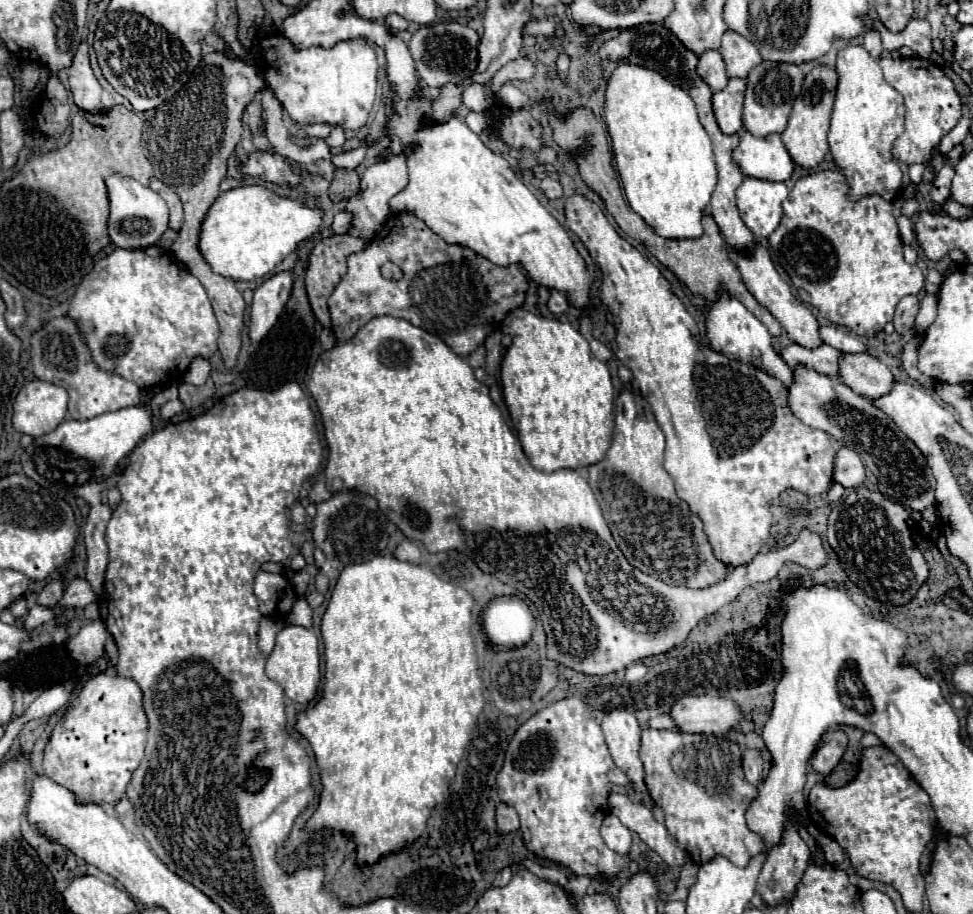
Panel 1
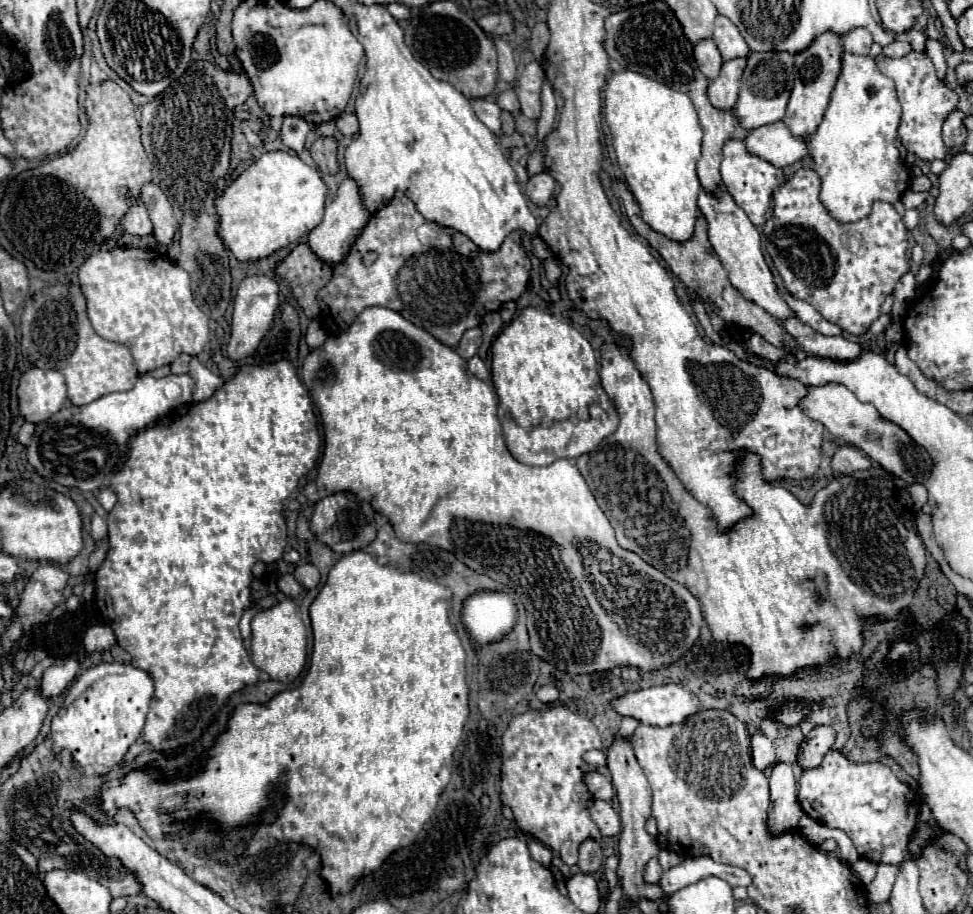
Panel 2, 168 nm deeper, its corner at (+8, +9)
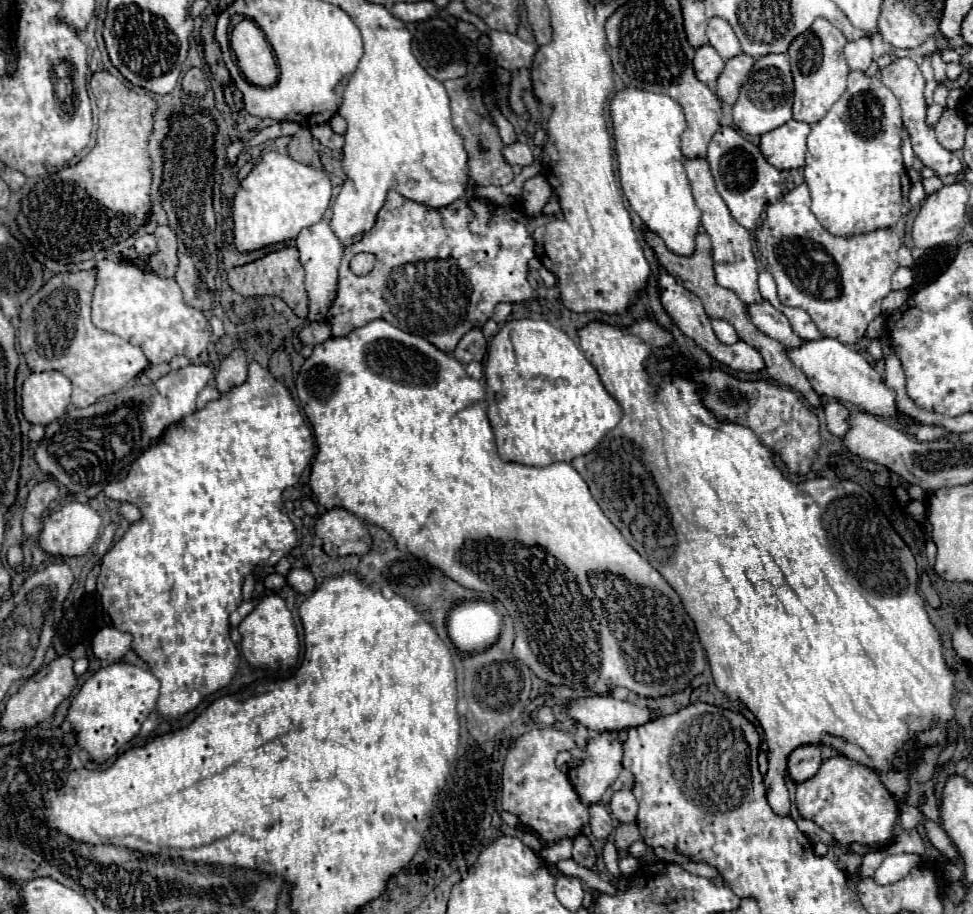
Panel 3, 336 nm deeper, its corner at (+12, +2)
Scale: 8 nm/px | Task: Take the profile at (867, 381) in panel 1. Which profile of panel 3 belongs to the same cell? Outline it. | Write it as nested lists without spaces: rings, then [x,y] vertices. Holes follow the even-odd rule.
[[[761,300],[759,304],[747,304],[747,314],[761,332],[779,340],[783,346],[793,348],[803,344],[803,340],[797,334],[793,334],[789,320],[779,310],[775,310],[767,300]]]

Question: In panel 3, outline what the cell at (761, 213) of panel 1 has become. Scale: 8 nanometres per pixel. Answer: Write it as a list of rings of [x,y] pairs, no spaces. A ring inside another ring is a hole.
[[[721,126],[715,132],[707,146],[707,162],[711,164],[717,192],[725,200],[731,216],[747,230],[755,230],[759,226],[765,206],[777,200],[783,194],[783,188],[793,188],[791,172],[771,166],[761,150],[731,126]]]

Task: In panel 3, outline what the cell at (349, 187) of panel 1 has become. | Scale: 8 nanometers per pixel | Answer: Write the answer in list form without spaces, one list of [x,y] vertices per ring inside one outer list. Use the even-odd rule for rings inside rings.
[[[301,128],[289,142],[287,150],[289,150],[289,156],[293,160],[299,160],[303,164],[309,164],[309,166],[317,166],[319,168],[319,156],[317,152],[313,150],[313,144],[311,144],[311,132],[307,128]]]

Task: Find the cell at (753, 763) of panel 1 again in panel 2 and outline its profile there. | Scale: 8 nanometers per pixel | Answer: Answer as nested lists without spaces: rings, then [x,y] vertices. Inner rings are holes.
[[[753,735],[751,737],[751,763],[763,771],[765,767],[769,767],[775,761],[775,753],[773,753],[773,745],[765,735]]]

